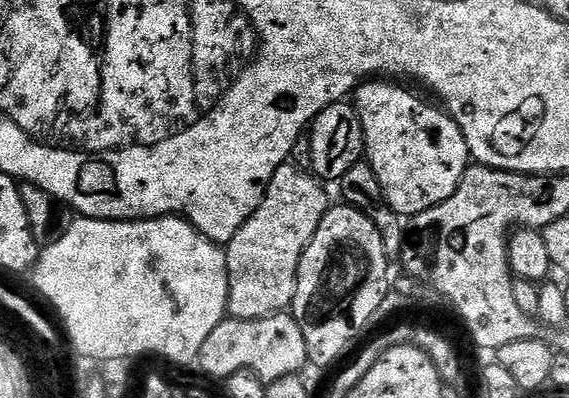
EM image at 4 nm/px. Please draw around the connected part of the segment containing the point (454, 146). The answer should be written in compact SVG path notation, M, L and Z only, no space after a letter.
M389 78L366 80L356 90L355 107L363 126L364 159L375 170L375 178L379 178L379 186L383 186L383 194L390 206L402 218L412 218L420 212L439 206L439 202L455 194L466 168L471 163L471 157L463 130L448 112L436 103L433 105L420 100L415 93L408 92L397 84L400 83Z

